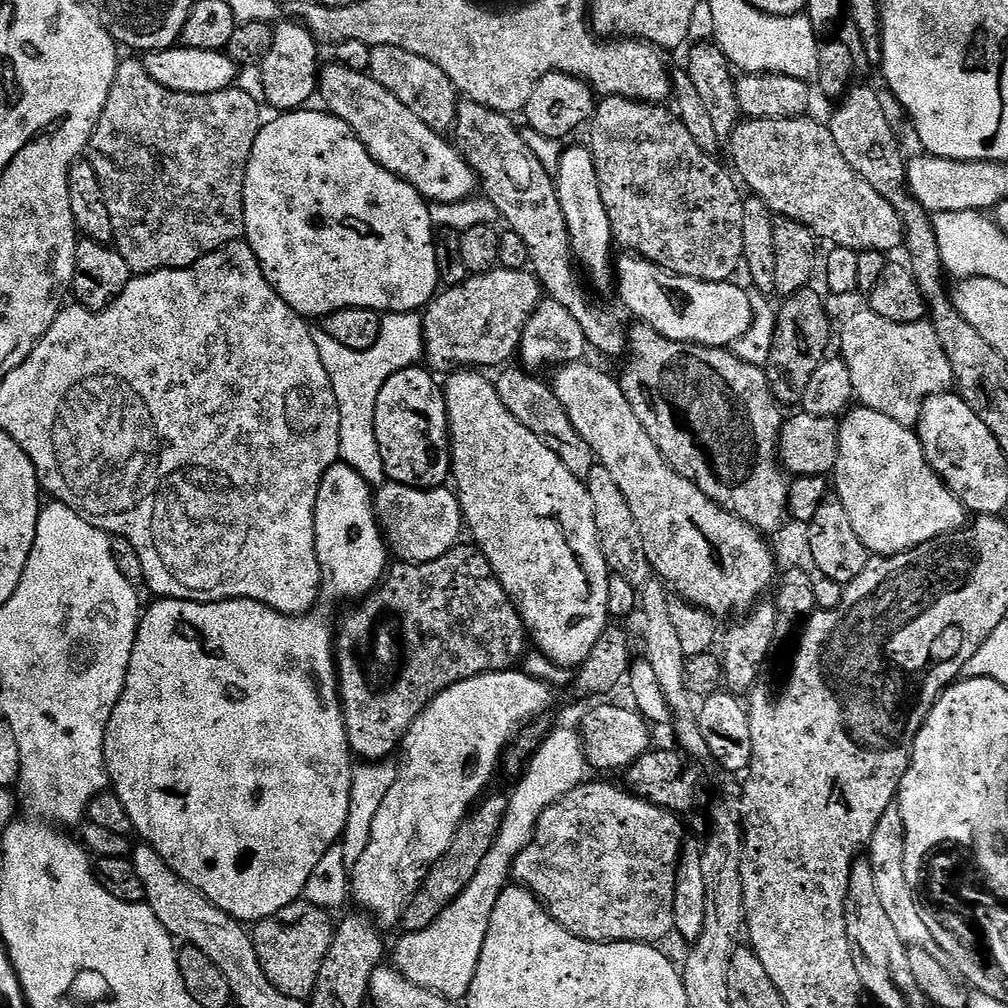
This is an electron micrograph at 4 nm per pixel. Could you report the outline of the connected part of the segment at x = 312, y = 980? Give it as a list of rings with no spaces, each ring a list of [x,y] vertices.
[[[299,900],[284,907],[275,917],[259,921],[253,927],[251,938],[261,966],[273,986],[286,996],[306,1000],[316,989],[335,936],[335,923],[329,916],[325,909]]]

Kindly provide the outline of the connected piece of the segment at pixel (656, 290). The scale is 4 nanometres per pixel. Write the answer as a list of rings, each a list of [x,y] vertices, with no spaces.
[[[624,254],[619,257],[622,262],[622,278],[614,278],[617,289],[624,291],[620,300],[633,312],[637,321],[660,332],[667,340],[682,340],[686,344],[703,344],[706,348],[728,348],[735,345],[737,338],[746,334],[752,325],[752,307],[747,291],[739,288],[736,282],[706,282],[689,276],[680,276],[669,272],[659,264],[652,264],[642,256]]]

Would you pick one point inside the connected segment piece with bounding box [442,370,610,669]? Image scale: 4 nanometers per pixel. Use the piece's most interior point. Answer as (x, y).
(555, 573)

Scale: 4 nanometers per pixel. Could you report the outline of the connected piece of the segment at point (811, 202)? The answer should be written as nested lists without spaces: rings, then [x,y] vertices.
[[[811,115],[799,116],[798,118],[786,118],[785,120],[750,120],[741,119],[736,125],[736,129],[732,131],[732,135],[726,144],[726,152],[732,155],[731,167],[734,169],[735,175],[742,181],[743,187],[747,189],[751,195],[757,196],[762,202],[766,202],[766,206],[776,216],[785,216],[791,220],[802,222],[809,230],[815,234],[821,241],[833,240],[831,243],[837,248],[852,248],[856,253],[862,252],[883,252],[891,254],[895,248],[899,249],[904,243],[904,223],[899,214],[894,210],[891,202],[886,198],[882,198],[882,194],[878,194],[878,190],[874,190],[874,186],[870,186],[870,182],[866,182],[866,178],[854,171],[850,166],[850,162],[846,162],[846,158],[842,158],[842,150],[838,150],[838,142],[834,142],[834,134],[831,127],[827,123],[819,124],[818,121],[812,120]]]

